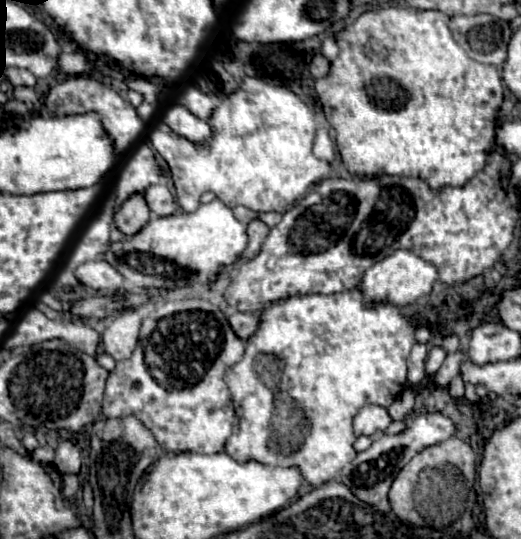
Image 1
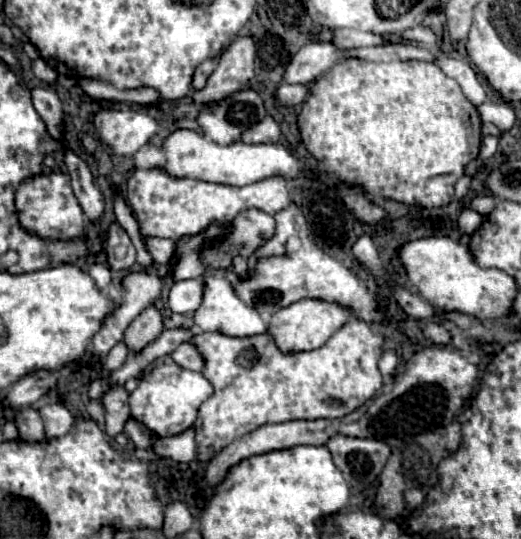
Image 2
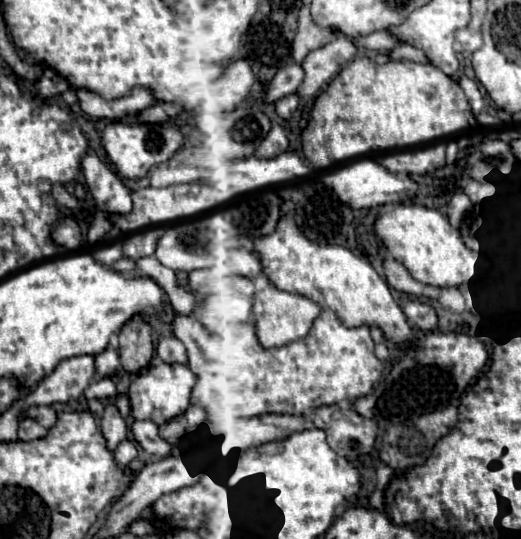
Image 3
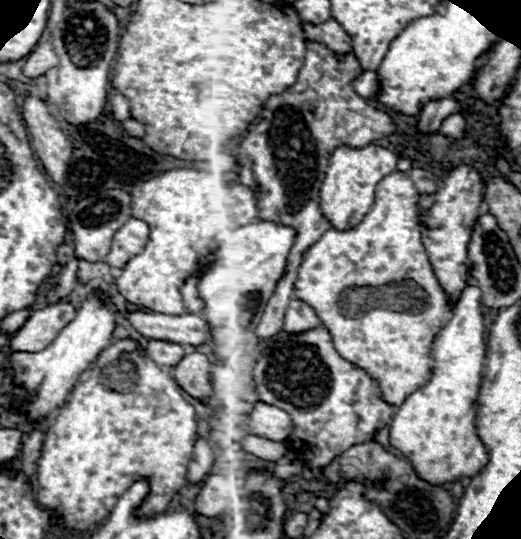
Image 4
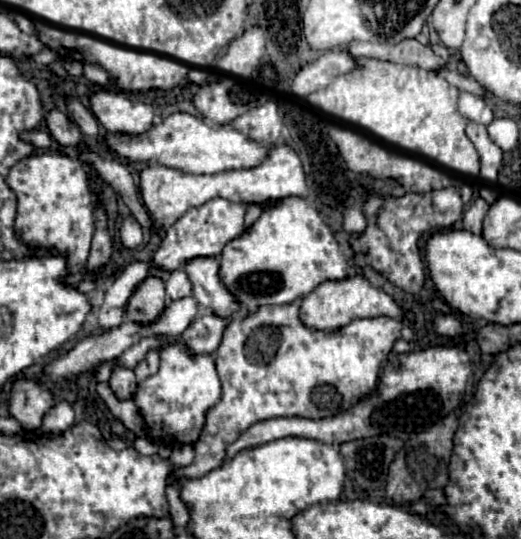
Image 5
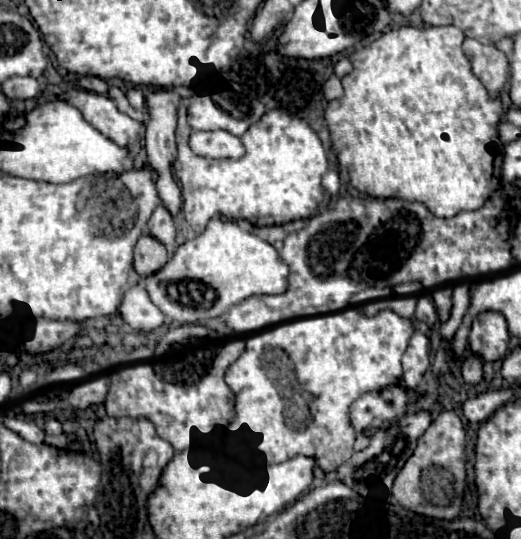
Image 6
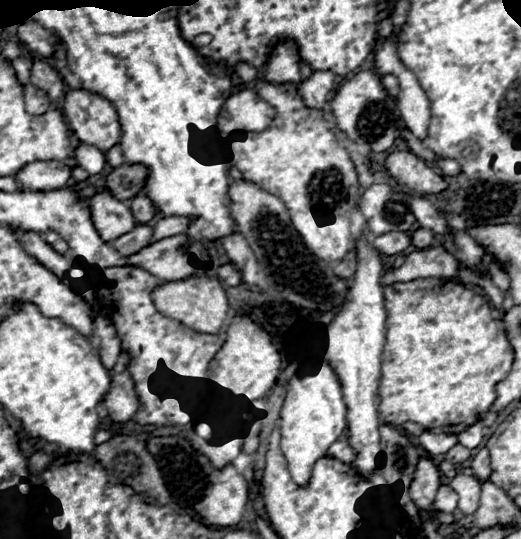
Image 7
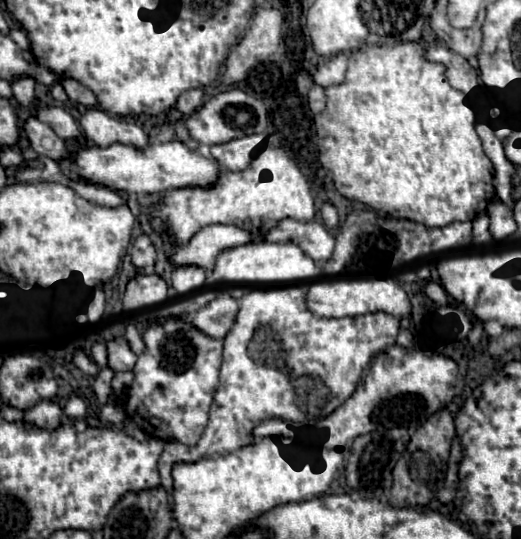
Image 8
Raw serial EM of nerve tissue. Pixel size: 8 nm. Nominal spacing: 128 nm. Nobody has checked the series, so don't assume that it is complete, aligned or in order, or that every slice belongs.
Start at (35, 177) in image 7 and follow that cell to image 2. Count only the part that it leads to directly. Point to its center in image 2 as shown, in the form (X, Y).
(116, 400)

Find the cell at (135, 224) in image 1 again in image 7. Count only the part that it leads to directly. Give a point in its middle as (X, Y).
(128, 181)

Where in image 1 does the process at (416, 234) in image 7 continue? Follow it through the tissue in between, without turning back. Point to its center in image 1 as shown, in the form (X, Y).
(320, 64)

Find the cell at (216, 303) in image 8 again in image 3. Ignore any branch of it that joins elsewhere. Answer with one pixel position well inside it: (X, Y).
(171, 351)

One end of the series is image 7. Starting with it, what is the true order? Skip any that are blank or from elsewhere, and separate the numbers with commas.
7, 3, 2, 5, 8, 4, 6, 1

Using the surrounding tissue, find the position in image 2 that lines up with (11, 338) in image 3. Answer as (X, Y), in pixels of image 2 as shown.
(15, 347)

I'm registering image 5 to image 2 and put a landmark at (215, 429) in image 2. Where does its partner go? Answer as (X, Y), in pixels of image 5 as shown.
(217, 424)

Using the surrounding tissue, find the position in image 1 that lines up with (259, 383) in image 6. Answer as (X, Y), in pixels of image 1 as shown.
(249, 387)

